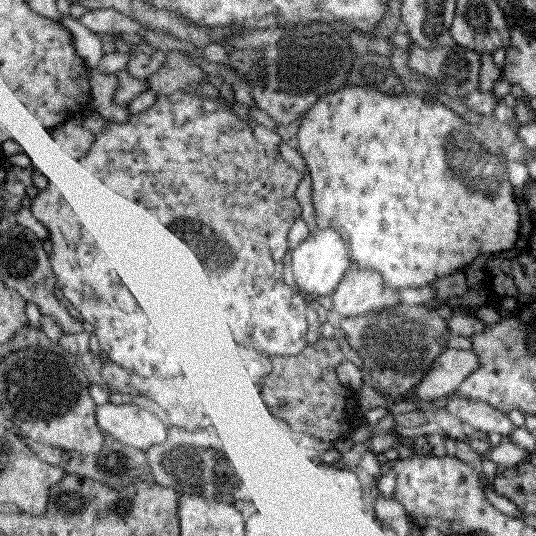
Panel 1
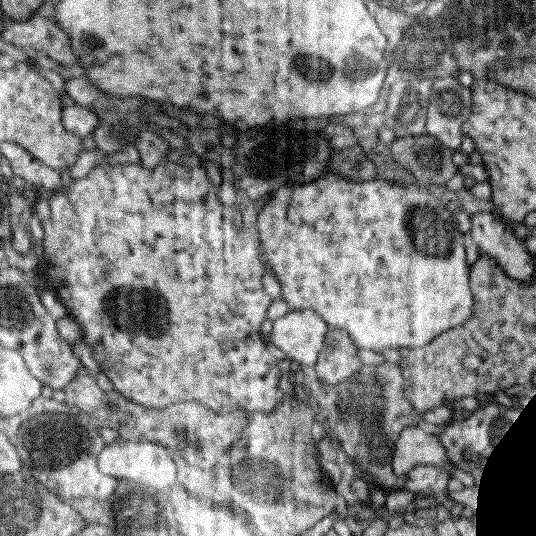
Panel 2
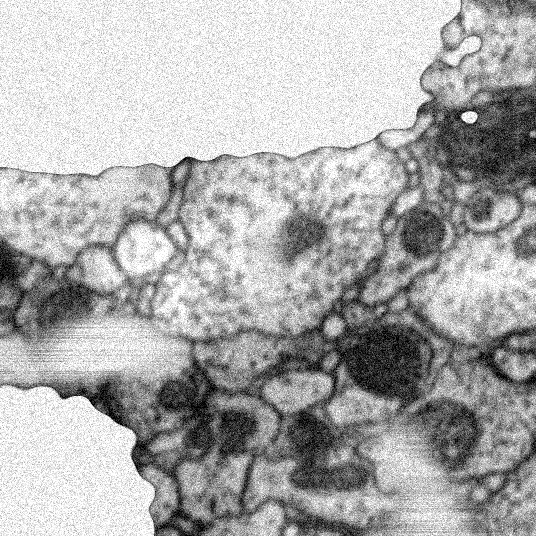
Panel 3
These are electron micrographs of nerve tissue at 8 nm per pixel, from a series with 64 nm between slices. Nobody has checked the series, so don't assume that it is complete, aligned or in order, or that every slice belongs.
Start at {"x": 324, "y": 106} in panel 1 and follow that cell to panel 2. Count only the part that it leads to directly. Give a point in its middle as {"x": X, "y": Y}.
{"x": 374, "y": 260}

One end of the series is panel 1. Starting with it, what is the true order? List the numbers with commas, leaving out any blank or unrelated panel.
1, 3, 2

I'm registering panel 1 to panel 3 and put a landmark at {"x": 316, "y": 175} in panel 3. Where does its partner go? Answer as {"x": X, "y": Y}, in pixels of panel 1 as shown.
{"x": 165, "y": 173}

